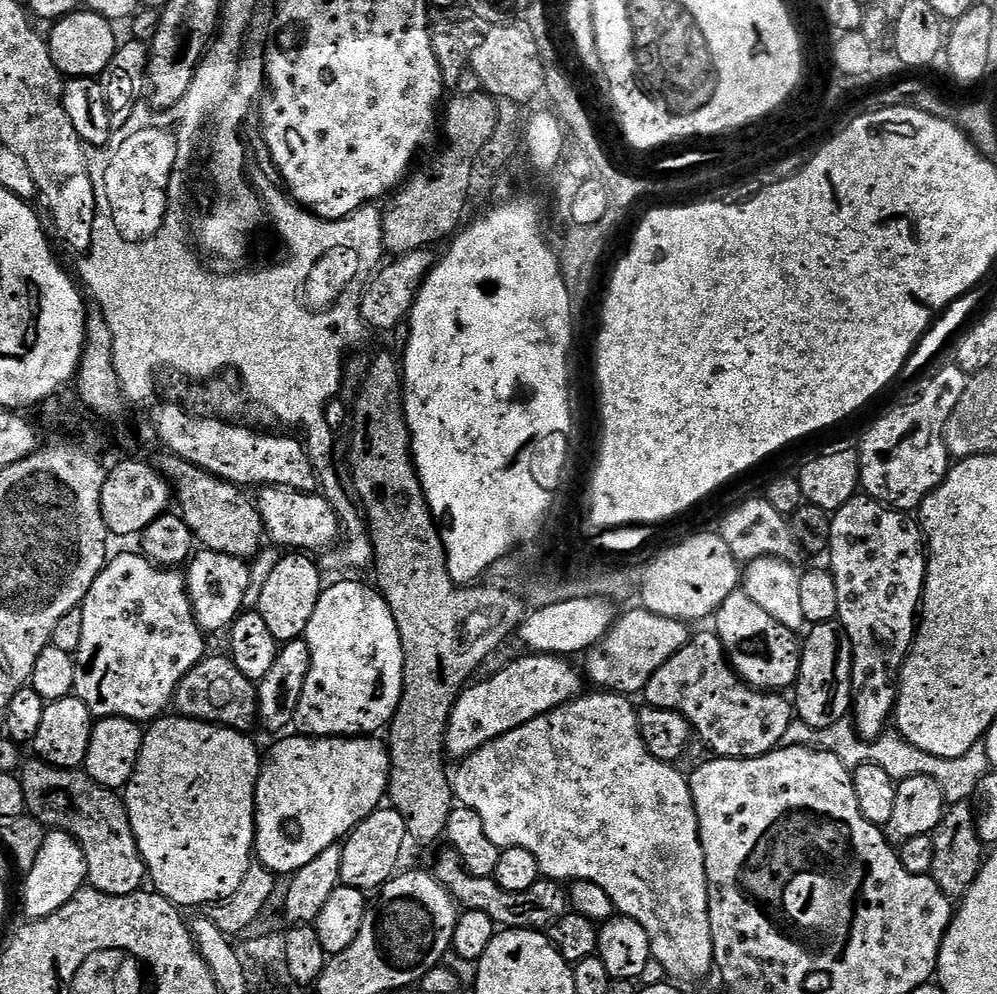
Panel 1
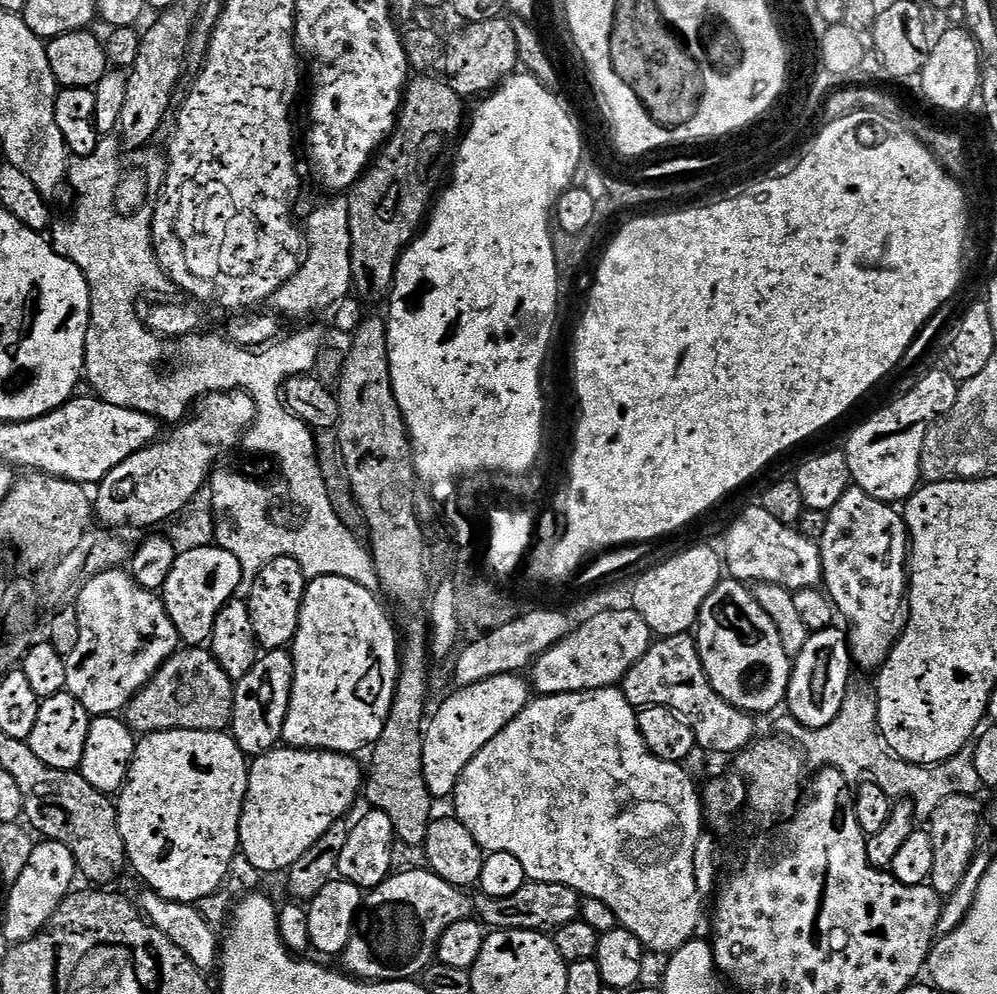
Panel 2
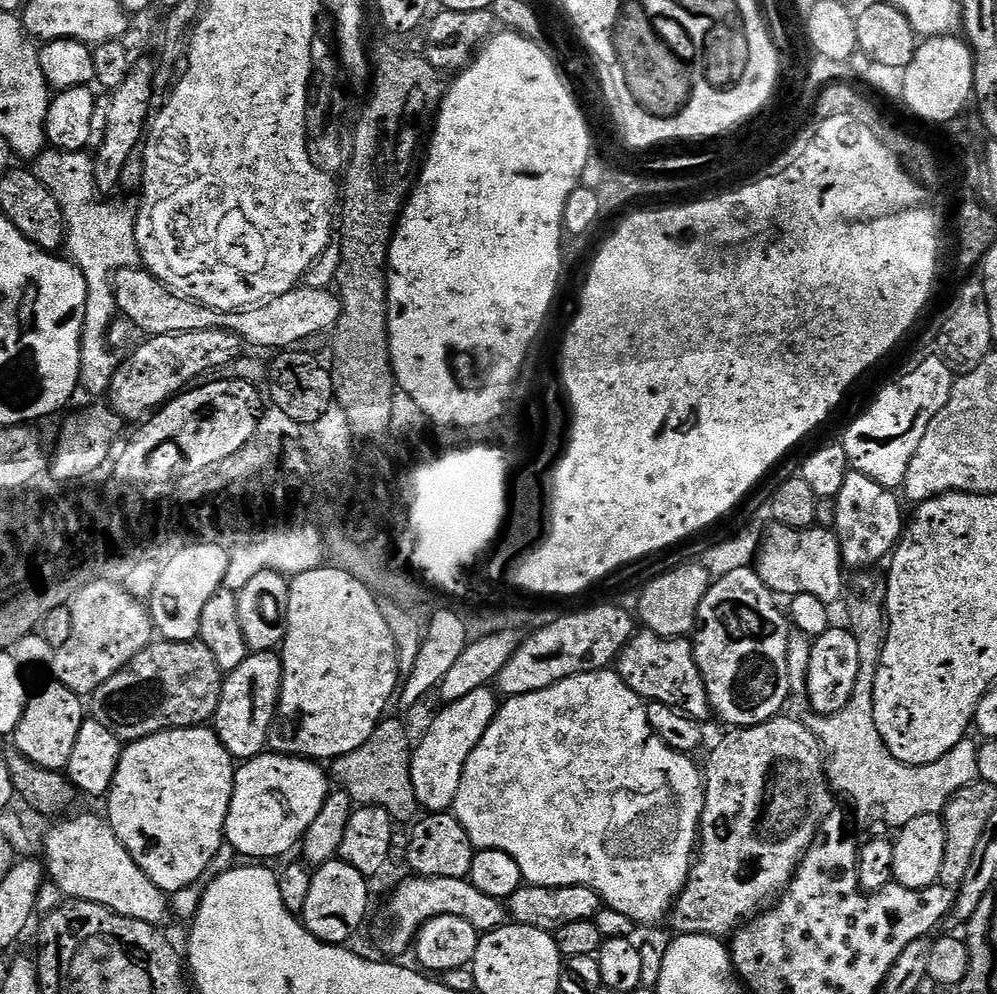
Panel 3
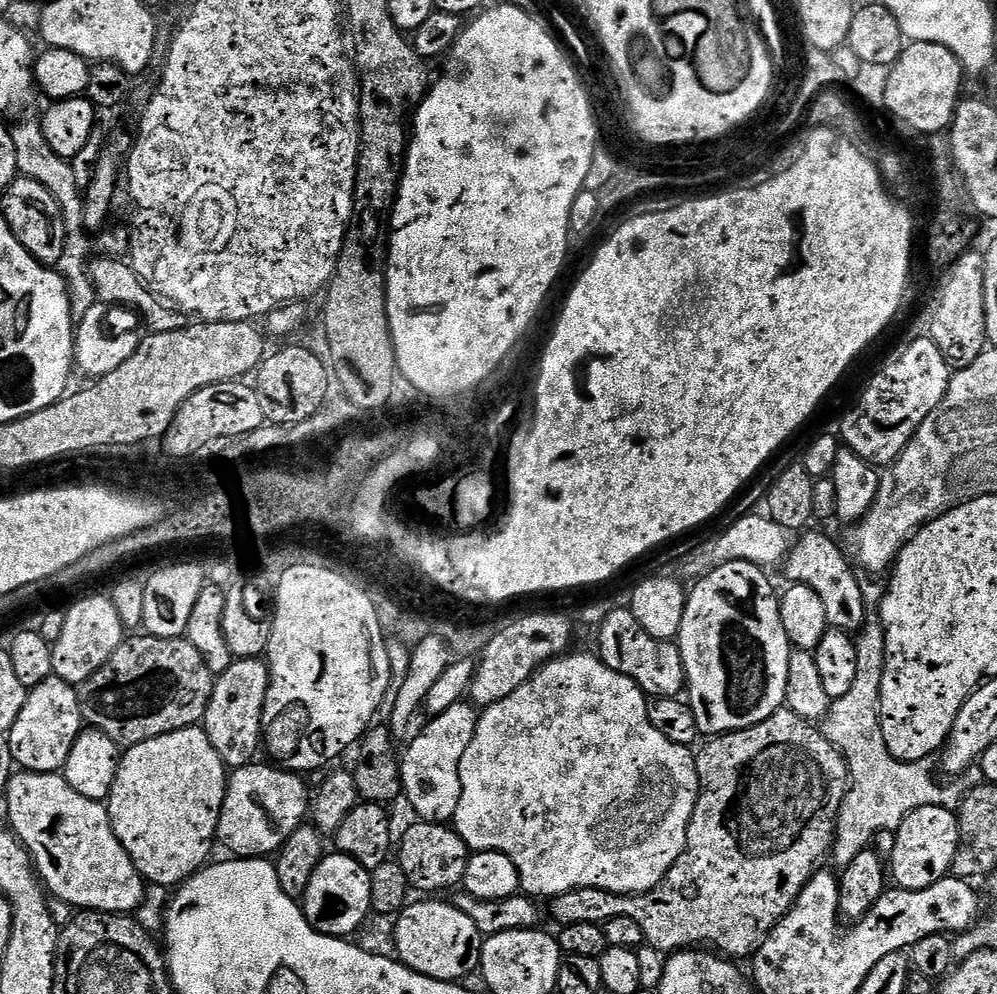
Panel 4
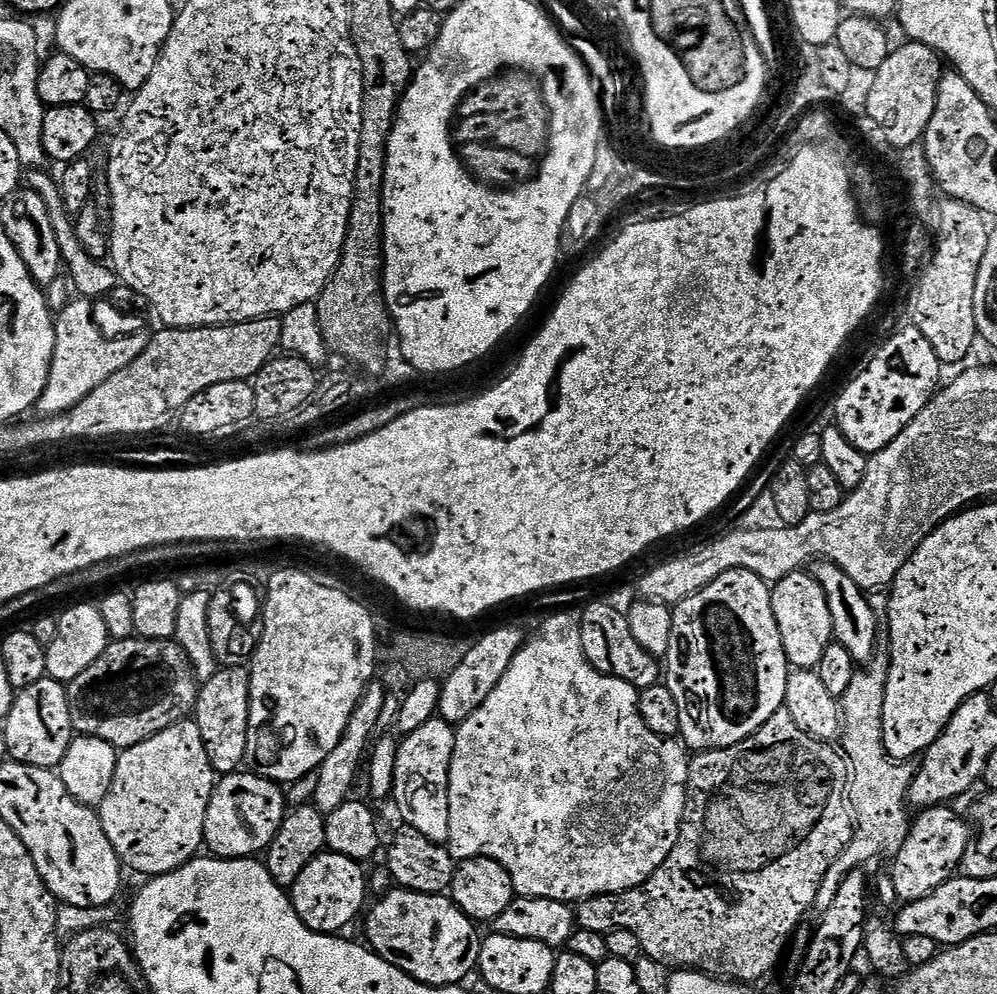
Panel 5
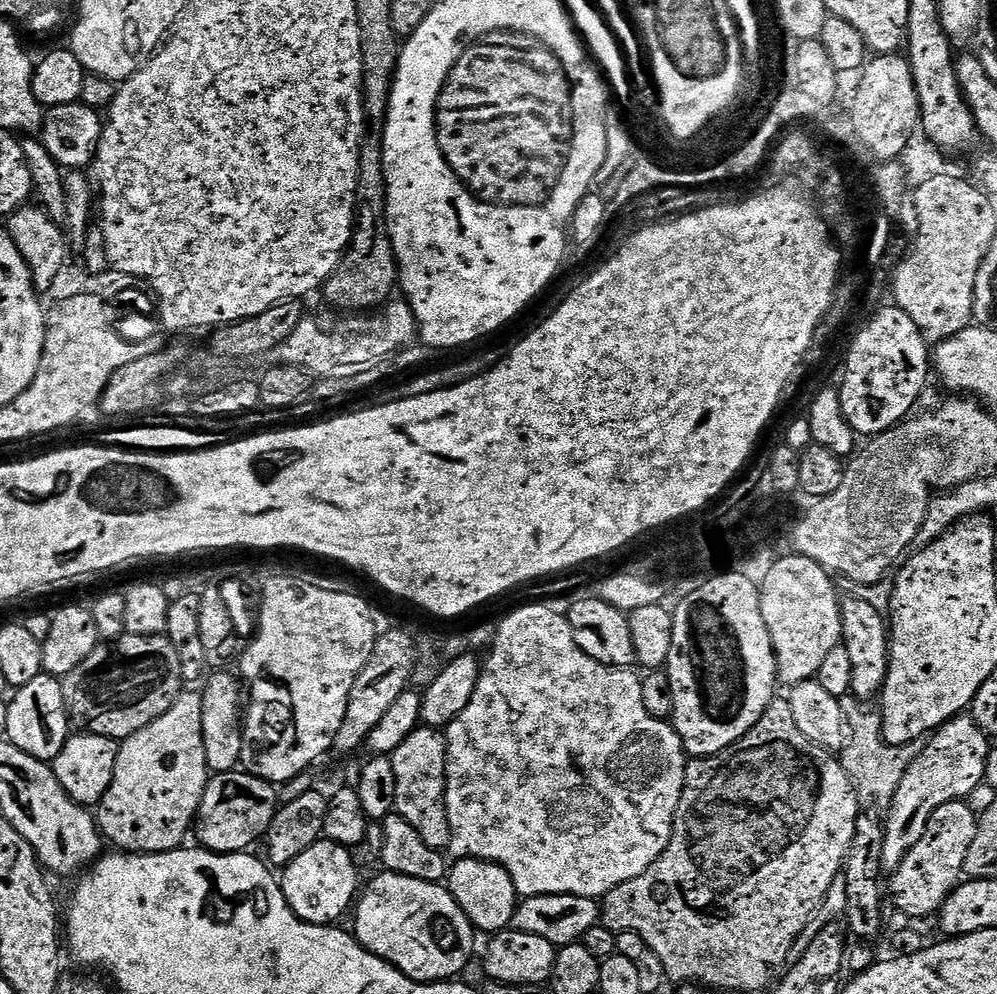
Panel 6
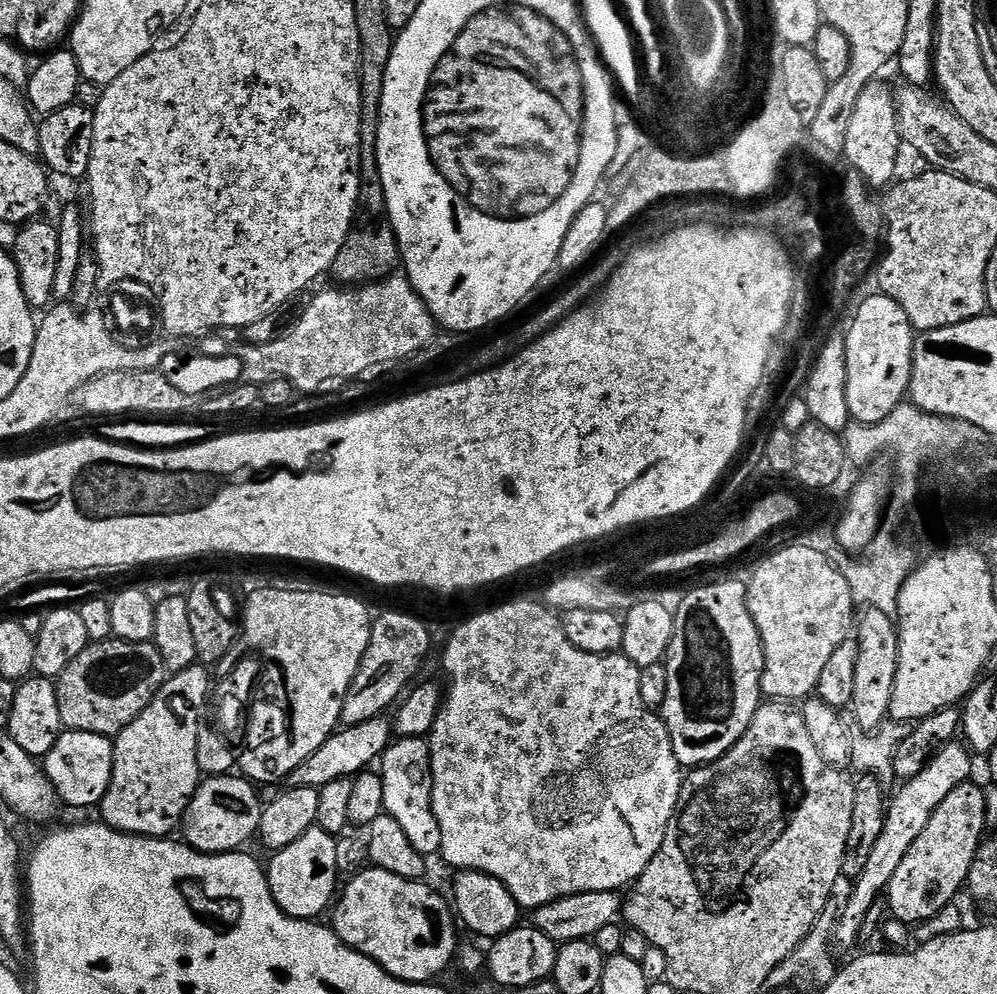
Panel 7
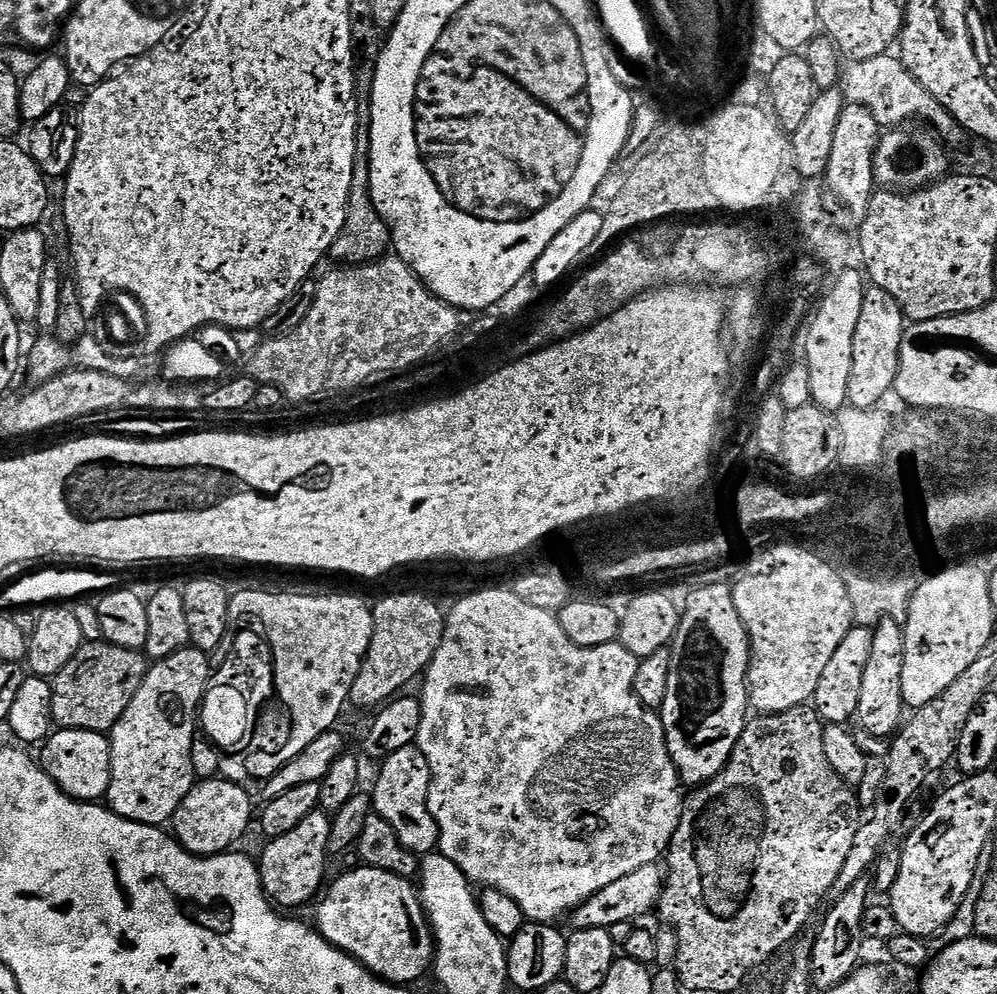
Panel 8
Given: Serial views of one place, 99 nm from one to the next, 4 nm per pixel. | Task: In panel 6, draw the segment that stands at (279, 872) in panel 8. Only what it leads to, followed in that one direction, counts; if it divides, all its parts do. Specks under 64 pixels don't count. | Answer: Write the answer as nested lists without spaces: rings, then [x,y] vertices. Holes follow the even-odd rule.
[[[321,838],[310,850],[302,850],[298,858],[286,865],[278,876],[278,883],[290,910],[300,920],[307,924],[323,924],[325,926],[335,925],[340,922],[344,915],[349,915],[354,901],[358,896],[358,884],[356,888],[356,864],[352,861],[353,853],[343,848],[341,844],[335,844],[332,840]]]

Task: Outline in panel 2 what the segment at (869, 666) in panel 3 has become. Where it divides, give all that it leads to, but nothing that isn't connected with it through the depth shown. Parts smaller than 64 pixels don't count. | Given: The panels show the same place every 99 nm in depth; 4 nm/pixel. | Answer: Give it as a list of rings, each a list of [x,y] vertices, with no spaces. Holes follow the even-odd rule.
[[[849,687],[842,702],[842,710],[838,710],[838,718],[834,718],[830,726],[804,728],[793,716],[785,715],[783,719],[779,735],[795,741],[809,765],[836,768],[843,776],[848,777],[849,781],[882,786],[888,796],[911,800],[916,807],[917,817],[931,818],[937,806],[950,795],[951,788],[948,787],[959,780],[968,780],[972,788],[981,787],[978,770],[974,770],[974,751],[971,747],[964,748],[957,756],[932,767],[911,764],[892,753],[884,741],[884,735],[880,733],[878,706],[871,687]]]

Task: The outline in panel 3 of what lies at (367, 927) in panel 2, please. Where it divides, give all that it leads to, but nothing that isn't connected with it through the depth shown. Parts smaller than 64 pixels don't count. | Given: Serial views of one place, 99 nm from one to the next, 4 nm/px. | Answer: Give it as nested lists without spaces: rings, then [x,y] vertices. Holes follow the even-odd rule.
[[[413,875],[412,880],[404,880],[392,892],[392,897],[380,908],[376,916],[376,925],[372,928],[372,936],[376,944],[388,958],[404,958],[413,951],[416,935],[428,922],[439,916],[457,916],[468,920],[476,928],[477,933],[493,932],[506,922],[506,908],[501,901],[490,898],[490,894],[482,894],[465,878],[430,878]]]

